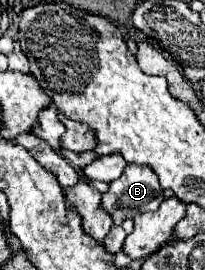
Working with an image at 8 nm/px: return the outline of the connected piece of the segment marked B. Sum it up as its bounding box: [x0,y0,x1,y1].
[102,164,162,224]

